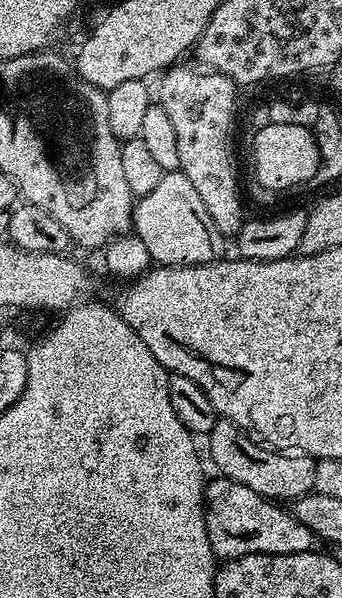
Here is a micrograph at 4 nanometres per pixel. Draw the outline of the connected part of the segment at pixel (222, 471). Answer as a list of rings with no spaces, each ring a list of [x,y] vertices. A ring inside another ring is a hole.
[[[218,420],[213,425],[207,435],[207,442],[209,458],[217,465],[216,473],[222,478],[247,484],[247,488],[251,488],[251,492],[259,492],[259,496],[276,500],[281,504],[289,504],[294,498],[314,493],[317,462],[308,454],[278,452],[254,440],[234,422],[224,420]]]

